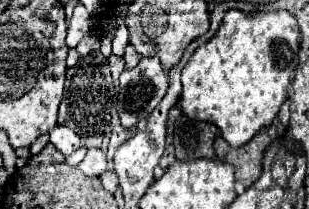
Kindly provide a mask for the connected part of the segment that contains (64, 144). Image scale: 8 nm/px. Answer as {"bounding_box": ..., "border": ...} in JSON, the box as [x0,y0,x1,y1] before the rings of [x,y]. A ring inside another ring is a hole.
{"bounding_box":[50,125,82,157],"border":[[[56,125],[52,131],[50,131],[50,141],[54,143],[54,147],[60,151],[60,153],[64,153],[66,157],[68,155],[72,155],[82,143],[80,143],[80,137],[72,131],[72,129],[68,129],[68,127],[64,127],[64,125]]]}

